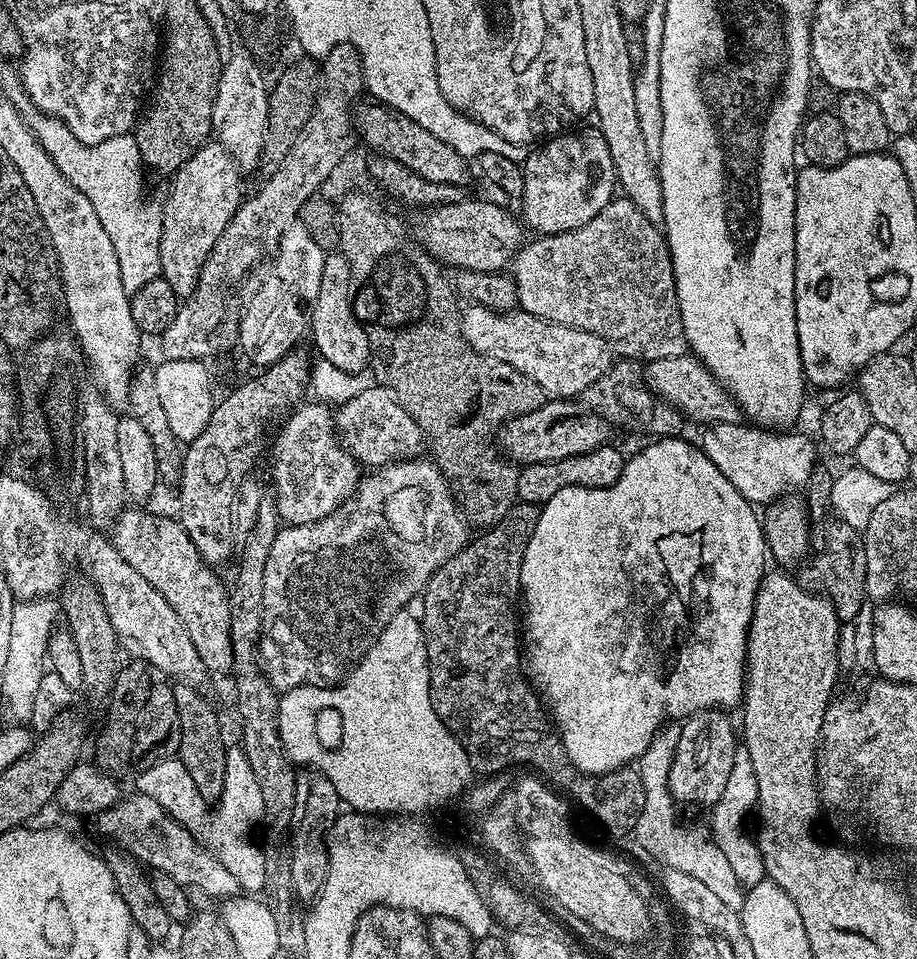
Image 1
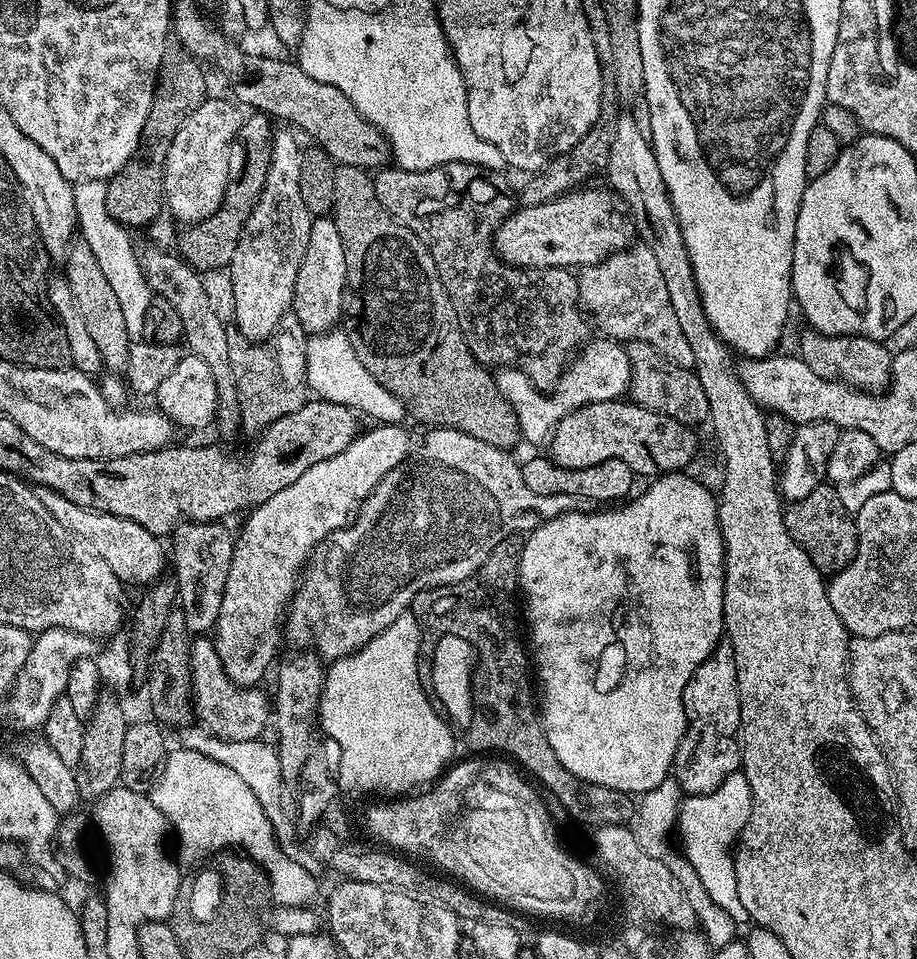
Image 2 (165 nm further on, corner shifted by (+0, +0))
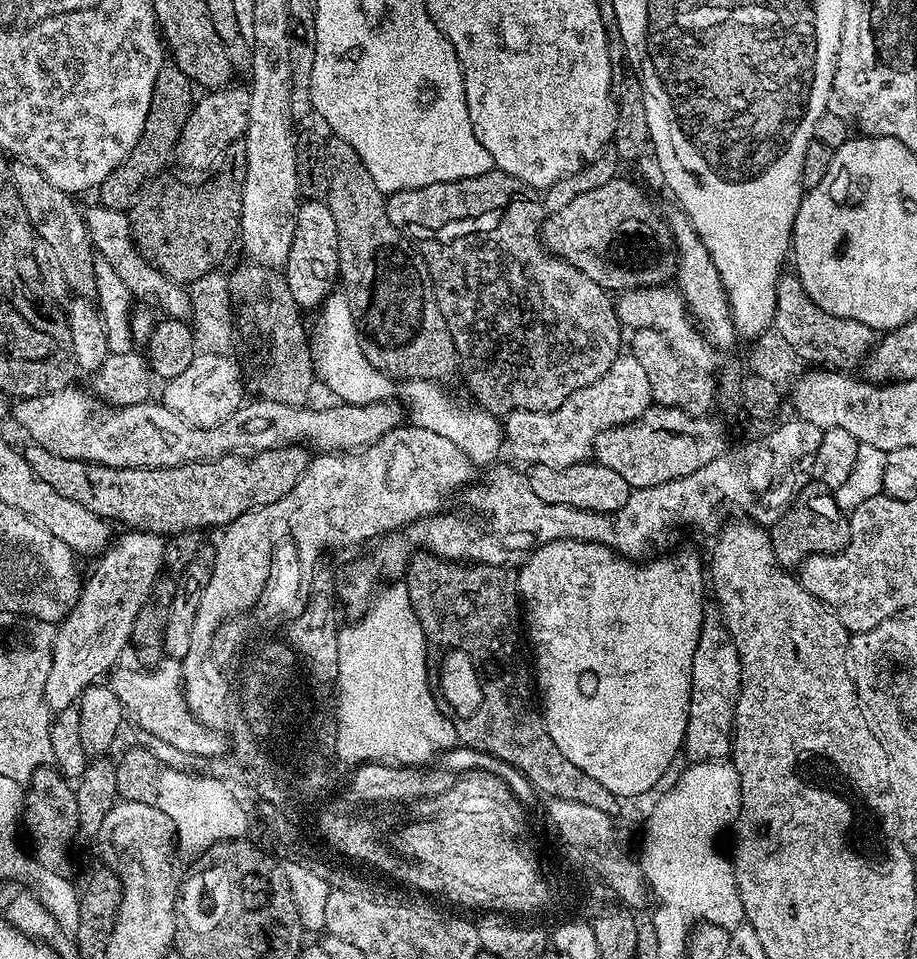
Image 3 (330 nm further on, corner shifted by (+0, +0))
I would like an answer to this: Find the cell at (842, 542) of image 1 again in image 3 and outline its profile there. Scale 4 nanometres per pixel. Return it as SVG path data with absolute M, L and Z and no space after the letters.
M809 482L796 494L784 513L771 525L770 535L774 554L782 567L799 569L808 556L832 556L848 544L850 538L849 517L838 506L835 495L825 484Z

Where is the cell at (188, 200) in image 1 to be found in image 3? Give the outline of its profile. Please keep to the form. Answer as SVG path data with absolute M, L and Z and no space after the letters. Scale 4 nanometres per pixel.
M247 87L217 88L204 94L192 105L192 113L176 143L175 163L192 172L204 172L212 168L224 156L232 143L243 141L250 114L250 91Z

